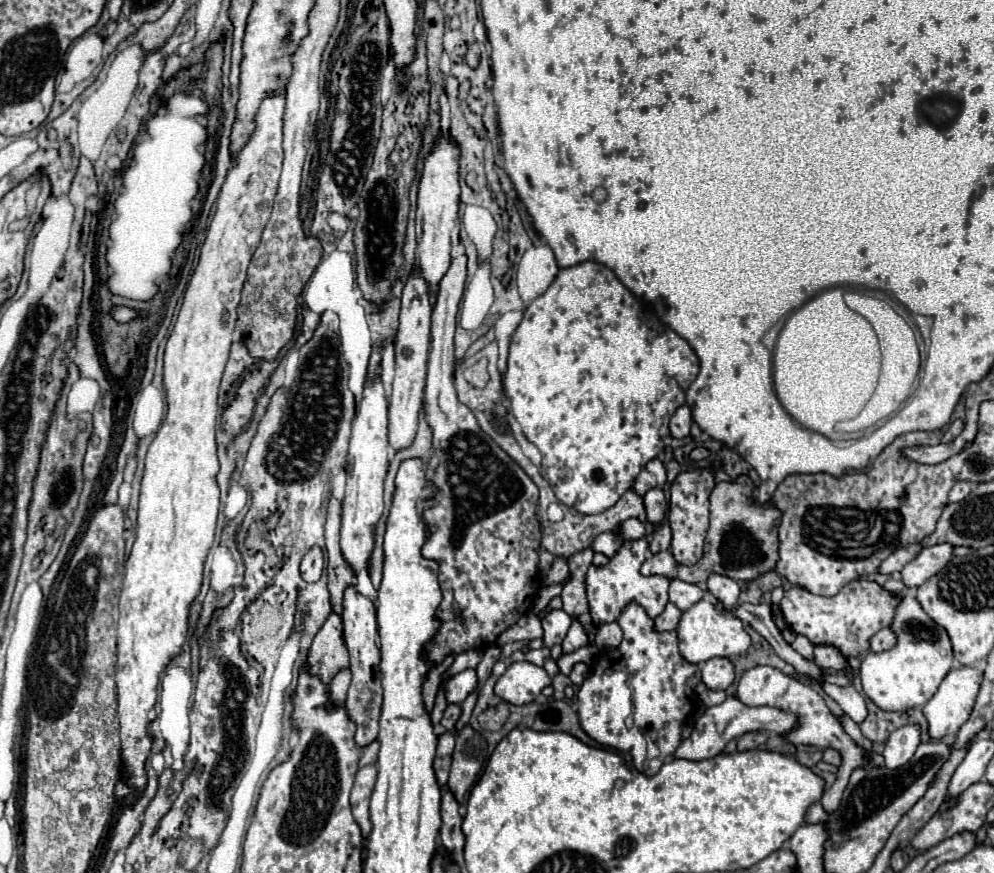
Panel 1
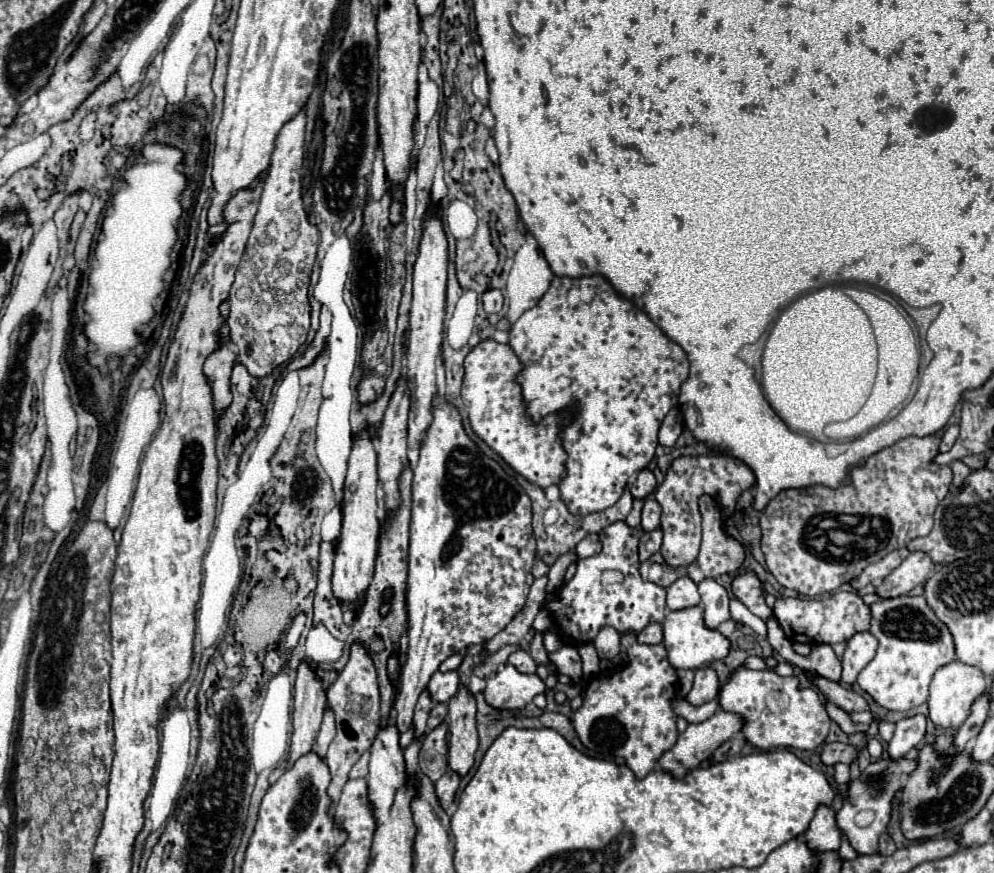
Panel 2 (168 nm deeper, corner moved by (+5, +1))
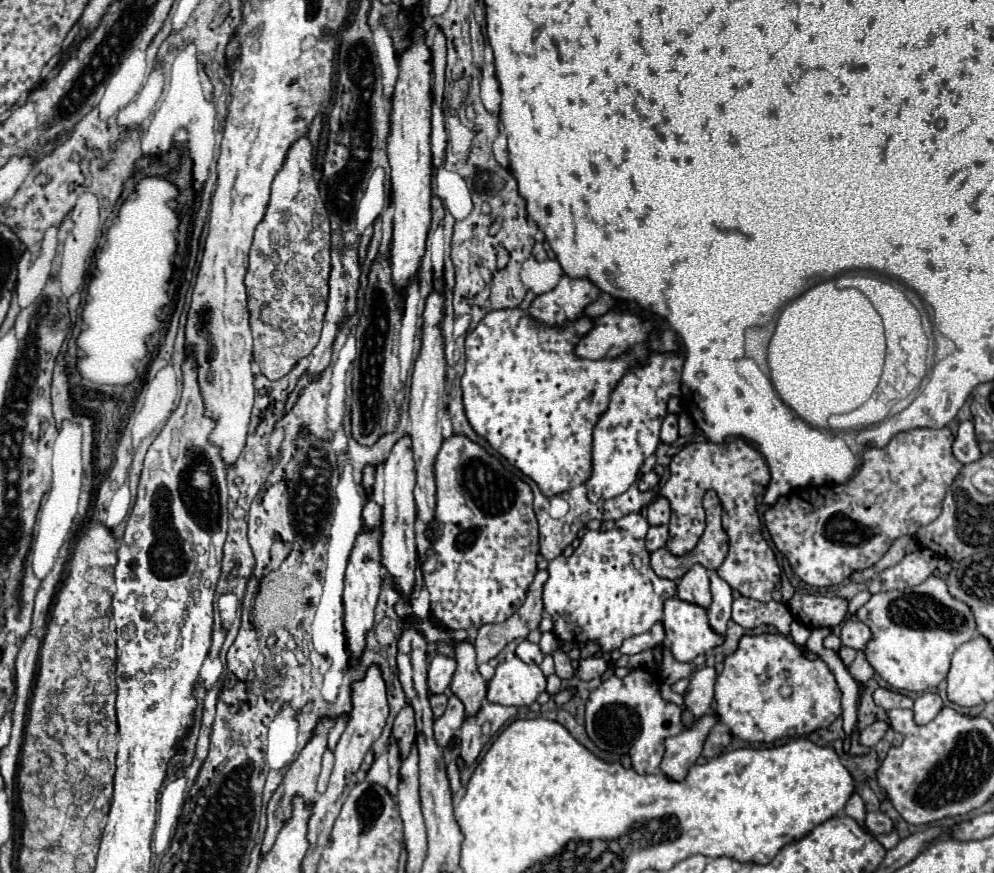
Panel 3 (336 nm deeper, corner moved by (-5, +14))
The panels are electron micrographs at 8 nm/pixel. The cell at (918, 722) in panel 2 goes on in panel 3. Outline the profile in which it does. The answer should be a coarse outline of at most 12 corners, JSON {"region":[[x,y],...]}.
{"region":[[926,692],[914,702],[916,724],[930,722],[942,710],[942,698]]}

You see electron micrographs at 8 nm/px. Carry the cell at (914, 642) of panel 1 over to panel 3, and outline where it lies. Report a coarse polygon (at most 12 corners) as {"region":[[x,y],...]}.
{"region":[[938,576],[856,618],[890,686],[934,690],[978,634]]}

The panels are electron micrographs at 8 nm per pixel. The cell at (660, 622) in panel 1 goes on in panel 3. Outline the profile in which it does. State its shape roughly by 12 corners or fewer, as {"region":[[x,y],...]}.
{"region":[[658,622],[648,632],[624,640],[620,654],[632,656],[664,642]]}

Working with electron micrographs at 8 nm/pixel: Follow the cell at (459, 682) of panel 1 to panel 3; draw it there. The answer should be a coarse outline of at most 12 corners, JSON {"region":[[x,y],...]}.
{"region":[[434,656],[428,690],[442,694],[450,686],[456,662]]}

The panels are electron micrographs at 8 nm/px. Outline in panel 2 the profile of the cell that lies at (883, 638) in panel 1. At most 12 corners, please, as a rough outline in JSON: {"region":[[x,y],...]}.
{"region":[[856,633],[842,657],[842,683],[856,675],[876,655],[872,633]]}

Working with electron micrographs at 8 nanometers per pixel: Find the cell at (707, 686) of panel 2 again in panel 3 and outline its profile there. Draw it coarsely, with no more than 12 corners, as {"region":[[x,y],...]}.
{"region":[[714,668],[694,672],[684,692],[684,726],[712,712]]}

